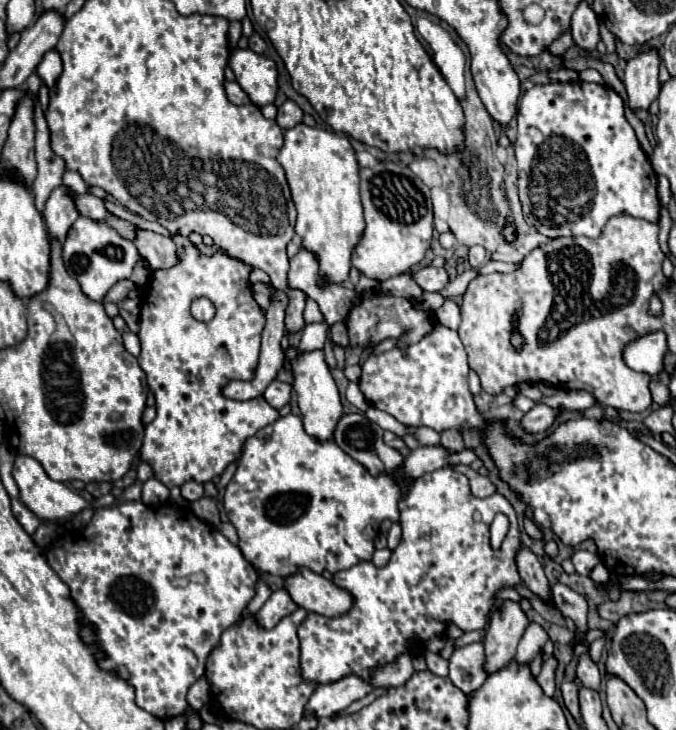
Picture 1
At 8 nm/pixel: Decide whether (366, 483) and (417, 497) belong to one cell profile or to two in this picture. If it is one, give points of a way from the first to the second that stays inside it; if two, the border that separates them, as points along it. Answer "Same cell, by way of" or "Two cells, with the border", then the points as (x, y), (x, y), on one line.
Two cells, with the border (399, 522), (400, 509), (398, 508), (398, 502), (400, 501), (400, 498), (403, 496), (403, 493)

